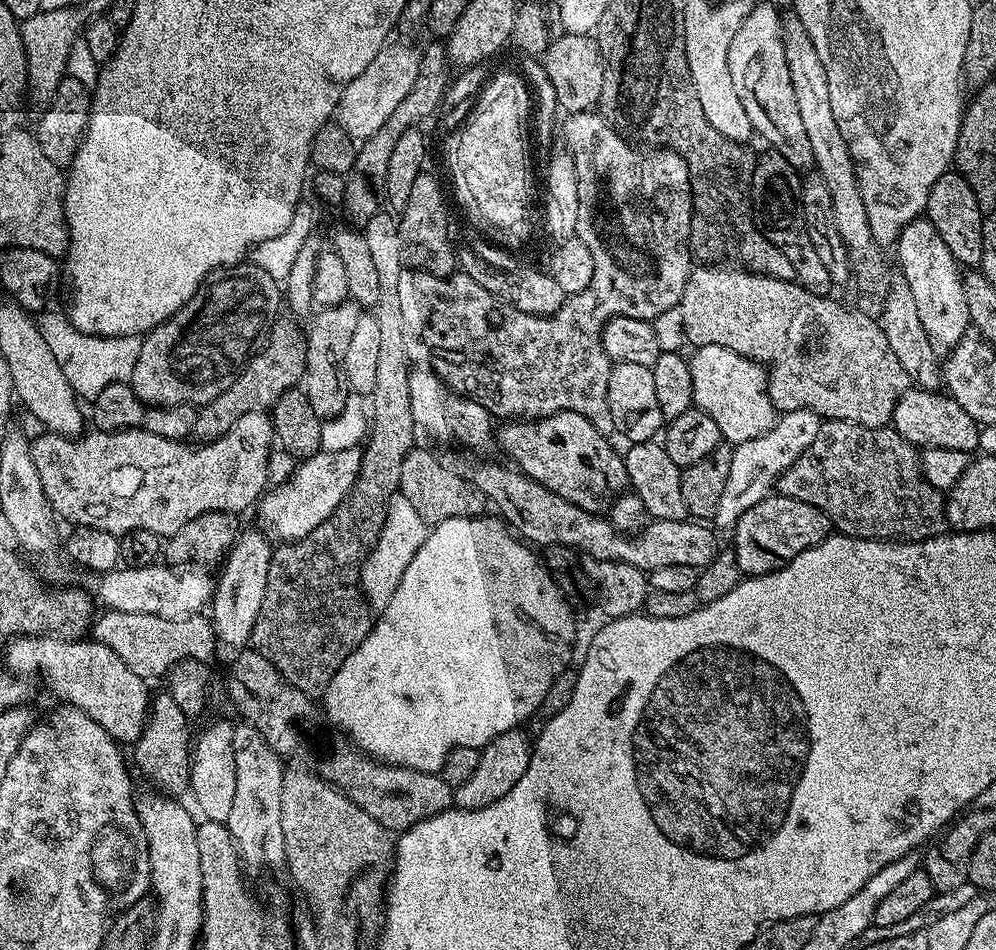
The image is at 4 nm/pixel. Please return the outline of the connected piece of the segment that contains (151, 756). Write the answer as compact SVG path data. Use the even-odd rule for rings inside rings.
M167 694L153 695L148 709L148 723L144 725L142 734L137 738L136 764L145 778L157 784L161 793L176 798L189 791L190 738L188 742L188 724L190 718L178 710L178 702Z

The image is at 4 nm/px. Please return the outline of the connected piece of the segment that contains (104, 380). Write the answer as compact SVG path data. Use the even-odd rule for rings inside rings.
M52 311L39 313L35 322L43 340L46 341L46 346L50 346L50 354L54 354L70 386L76 389L77 397L90 402L98 394L102 394L106 386L131 381L132 371L138 362L138 350L142 350L141 337L91 336L74 327L63 311Z

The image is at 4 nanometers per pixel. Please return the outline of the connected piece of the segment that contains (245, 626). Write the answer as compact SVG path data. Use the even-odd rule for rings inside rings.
M260 530L241 531L236 537L236 543L228 549L228 555L222 561L224 569L220 572L220 580L218 576L215 581L210 601L212 629L216 631L219 647L223 651L225 648L231 654L239 653L251 641L254 622L262 610L273 551L273 541Z

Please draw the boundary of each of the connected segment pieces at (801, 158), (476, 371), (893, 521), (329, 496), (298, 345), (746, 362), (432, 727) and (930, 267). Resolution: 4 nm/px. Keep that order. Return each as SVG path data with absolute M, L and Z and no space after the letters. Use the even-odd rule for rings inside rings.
M753 3L746 22L738 26L734 42L728 51L730 78L734 78L734 91L742 101L742 110L750 117L752 131L764 136L765 145L783 154L797 170L812 164L810 141L798 114L798 101L794 98L794 85L790 82L790 66L786 66L784 49L784 21L782 12L772 4Z
M417 268L401 271L398 307L402 309L402 334L409 361L432 372L459 396L469 396L493 417L538 420L556 412L582 414L606 437L613 435L608 383L614 361L602 346L602 316L584 304L565 302L555 316L521 314L482 290L474 278L463 274L435 276Z
M824 420L818 430L818 438L814 438L814 442L810 442L808 449L781 474L778 481L778 492L779 495L789 496L798 502L806 502L810 506L822 510L822 514L826 514L826 518L830 518L833 529L835 529L839 535L853 536L859 540L891 540L893 542L935 540L945 531L948 522L946 510L944 509L945 493L941 491L941 489L932 486L930 482L926 482L926 478L920 469L920 452L917 451L913 444L906 442L906 438L899 436L896 433L896 429L891 426L867 428L861 424L846 422L845 420Z
M355 447L341 452L321 450L315 456L301 459L293 475L285 483L265 491L259 501L263 531L273 541L295 542L306 538L310 530L322 526L322 522L326 522L326 518L330 518L330 514L334 514L336 507L350 494L356 476L360 473L361 455L361 449Z
M277 319L264 341L263 348L253 355L247 366L214 398L210 403L203 405L196 413L192 436L200 442L216 440L219 436L225 436L230 429L242 418L242 414L271 406L286 390L297 387L304 379L304 367L306 366L306 339L302 328L299 328L291 319Z
M702 346L693 353L688 362L690 378L694 378L692 402L718 422L721 437L735 446L769 432L776 424L778 413L768 393L765 365L734 354L734 350L726 350L726 346Z
M455 516L443 520L441 524L431 525L422 546L418 546L418 554L410 558L390 602L375 617L372 629L366 634L364 641L348 655L342 666L338 666L324 690L322 712L327 723L329 720L334 727L341 728L344 731L341 733L373 760L382 764L397 764L403 768L439 773L440 767L455 748L481 749L494 738L498 738L498 734L506 734L506 730L521 727L536 713L542 698L546 698L550 682L554 682L554 678L558 678L558 674L569 667L571 660L568 659L571 658L572 647L576 644L577 613L562 594L562 590L558 590L543 559L537 553L535 556L532 553L535 551L527 543L517 539L511 531L508 533L504 529L506 524L503 519L491 520L490 516Z
M926 218L911 220L904 225L894 245L900 259L899 275L907 280L914 294L915 308L919 321L930 340L937 357L947 357L962 337L969 335L972 319L970 306L966 306L966 290L961 265L956 263L954 254L946 250L946 242L934 230Z

